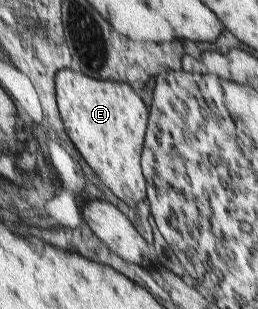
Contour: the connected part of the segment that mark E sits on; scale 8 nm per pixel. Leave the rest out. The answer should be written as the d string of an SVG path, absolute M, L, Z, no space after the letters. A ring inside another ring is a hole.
M71 69L58 70L54 78L56 103L66 133L101 182L131 208L145 200L141 148L147 130L147 108L127 83L94 79Z

